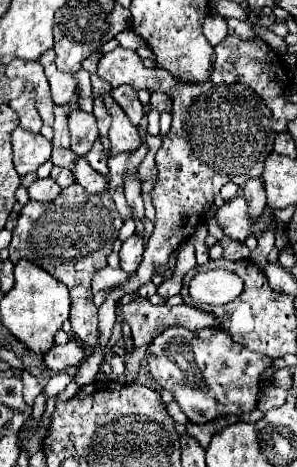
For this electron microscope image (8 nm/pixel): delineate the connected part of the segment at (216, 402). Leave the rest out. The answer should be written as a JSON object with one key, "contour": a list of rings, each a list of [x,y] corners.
{"contour":[[[167,328],[149,344],[147,362],[153,380],[173,392],[175,402],[181,406],[189,422],[205,424],[221,416],[241,416],[255,410],[261,374],[273,364],[273,358],[235,344],[219,328],[197,332],[187,328]]]}

